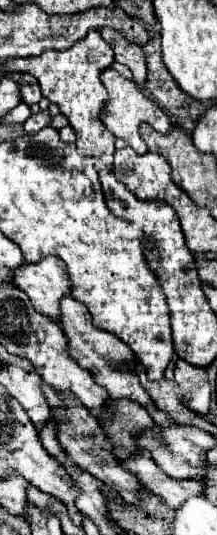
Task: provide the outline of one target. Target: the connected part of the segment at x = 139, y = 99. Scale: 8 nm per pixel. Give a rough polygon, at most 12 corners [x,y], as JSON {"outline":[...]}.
{"outline":[[101,72],[103,124],[137,154],[147,152],[139,124],[171,130],[169,116],[133,80]]}

